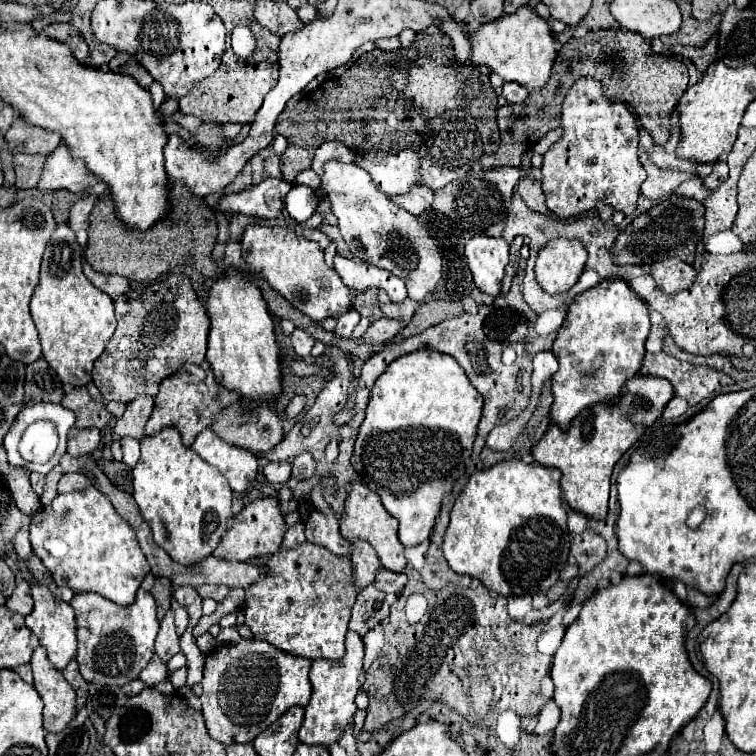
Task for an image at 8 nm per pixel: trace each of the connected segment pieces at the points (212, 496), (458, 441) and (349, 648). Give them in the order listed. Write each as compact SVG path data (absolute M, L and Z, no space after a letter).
M166 427L154 437L142 439L142 455L132 471L134 477L134 499L142 513L142 519L150 525L154 541L180 565L196 565L204 561L218 547L226 533L226 523L232 517L232 489L218 469L202 461L190 447L182 445L180 433L174 427Z
M420 349L398 357L374 383L370 401L366 405L366 417L358 429L352 467L356 473L360 473L360 479L380 495L386 511L398 519L398 537L404 547L414 547L428 539L430 529L440 513L444 493L448 493L454 481L464 475L482 415L482 401L484 399L472 387L458 361L432 349Z
M346 633L346 655L340 661L318 659L310 669L312 683L312 699L304 709L304 721L298 731L298 737L306 745L332 745L350 725L352 715L356 713L354 697L360 691L360 675L362 675L362 659L364 659L364 643L358 633Z

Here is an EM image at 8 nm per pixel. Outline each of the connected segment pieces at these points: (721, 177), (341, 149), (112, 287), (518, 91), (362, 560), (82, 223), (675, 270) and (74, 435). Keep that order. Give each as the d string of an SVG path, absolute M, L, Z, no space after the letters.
M716 161L712 165L712 173L708 177L704 177L704 185L710 191L714 191L714 189L718 189L718 185L722 185L726 181L726 177L728 177L728 165L726 165L726 161Z
M326 141L322 147L318 147L311 168L320 176L322 165L328 159L338 159L342 163L352 163L354 161L354 153L344 143L340 143L340 141Z
M84 261L84 275L94 283L94 287L98 287L104 293L108 293L114 301L130 291L130 281L126 277L114 277L114 275L96 273L86 261Z
M504 83L504 97L508 103L524 103L528 91L518 83Z
M356 543L350 559L352 559L352 569L354 569L354 573L352 573L354 587L360 591L374 581L376 571L380 571L382 567L378 565L378 557L376 557L374 549L368 549L366 543Z
M84 195L80 201L76 201L70 209L70 219L68 219L68 225L70 229L74 231L78 243L84 247L86 241L88 241L88 215L92 211L96 203L96 197L90 197L90 195Z
M660 259L652 263L652 277L664 293L674 295L694 283L696 271L682 259Z
M72 427L70 437L68 437L68 453L72 457L88 455L98 447L98 443L100 443L100 431L98 429Z

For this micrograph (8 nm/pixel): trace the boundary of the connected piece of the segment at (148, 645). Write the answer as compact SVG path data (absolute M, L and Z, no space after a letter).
M138 589L136 601L128 607L120 607L98 593L76 593L70 607L76 613L76 661L80 663L82 677L88 683L108 687L120 687L138 679L140 671L154 655L154 639L160 627L154 597L148 591Z

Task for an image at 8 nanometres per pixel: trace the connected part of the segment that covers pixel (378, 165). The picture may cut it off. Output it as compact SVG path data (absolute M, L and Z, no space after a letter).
M412 149L398 153L362 153L356 155L356 165L370 171L376 185L390 197L408 193L420 185L420 155Z

